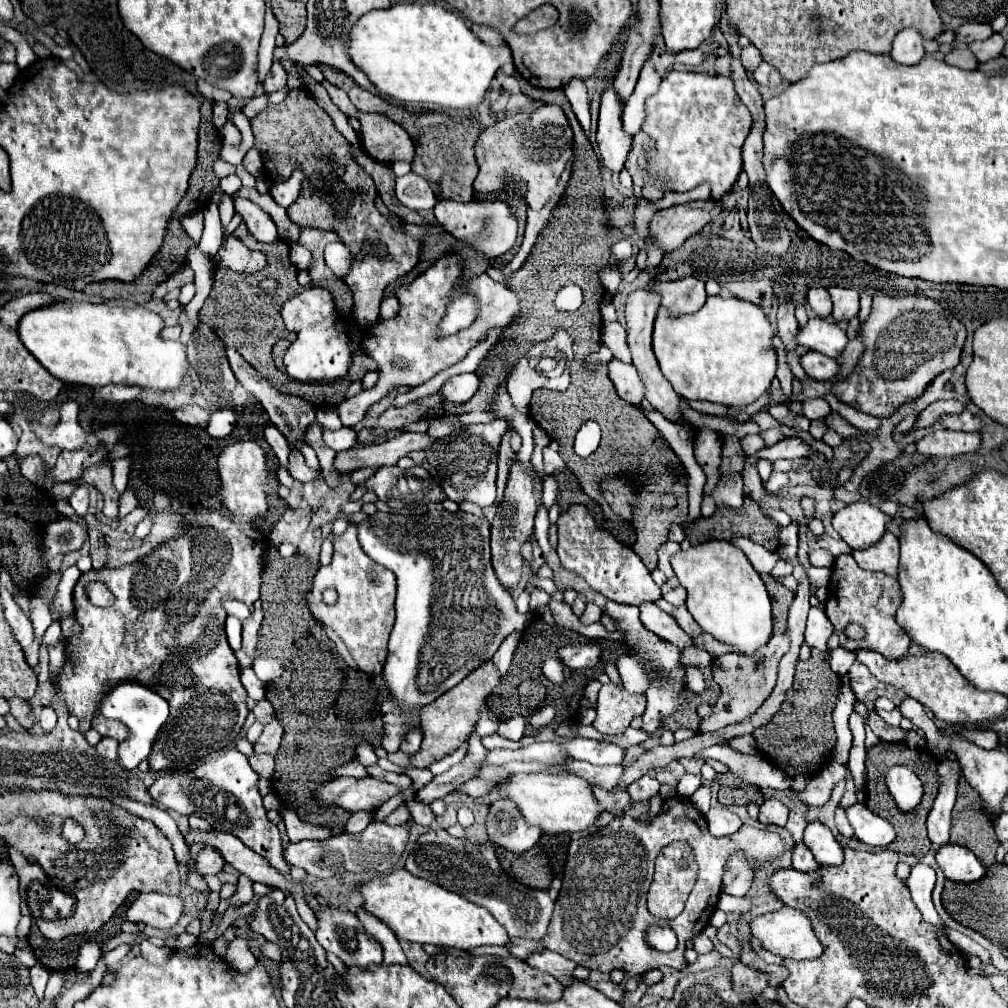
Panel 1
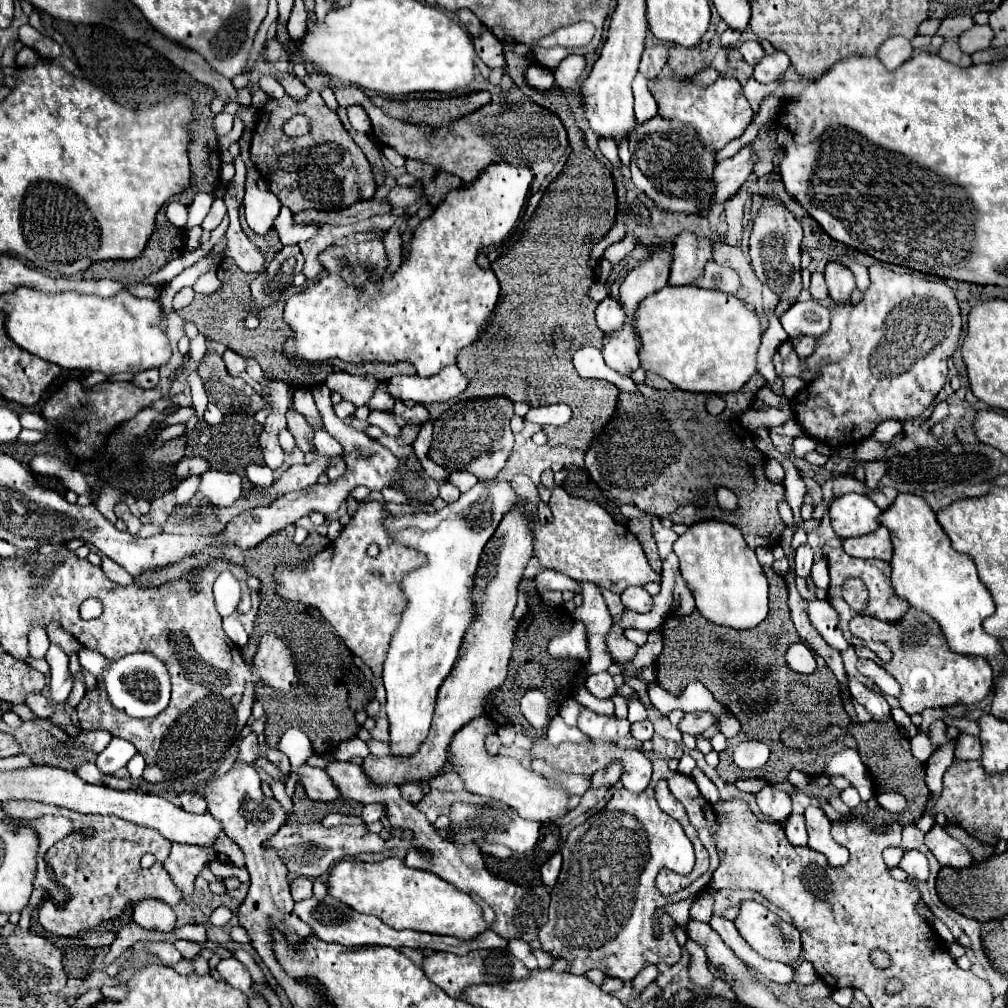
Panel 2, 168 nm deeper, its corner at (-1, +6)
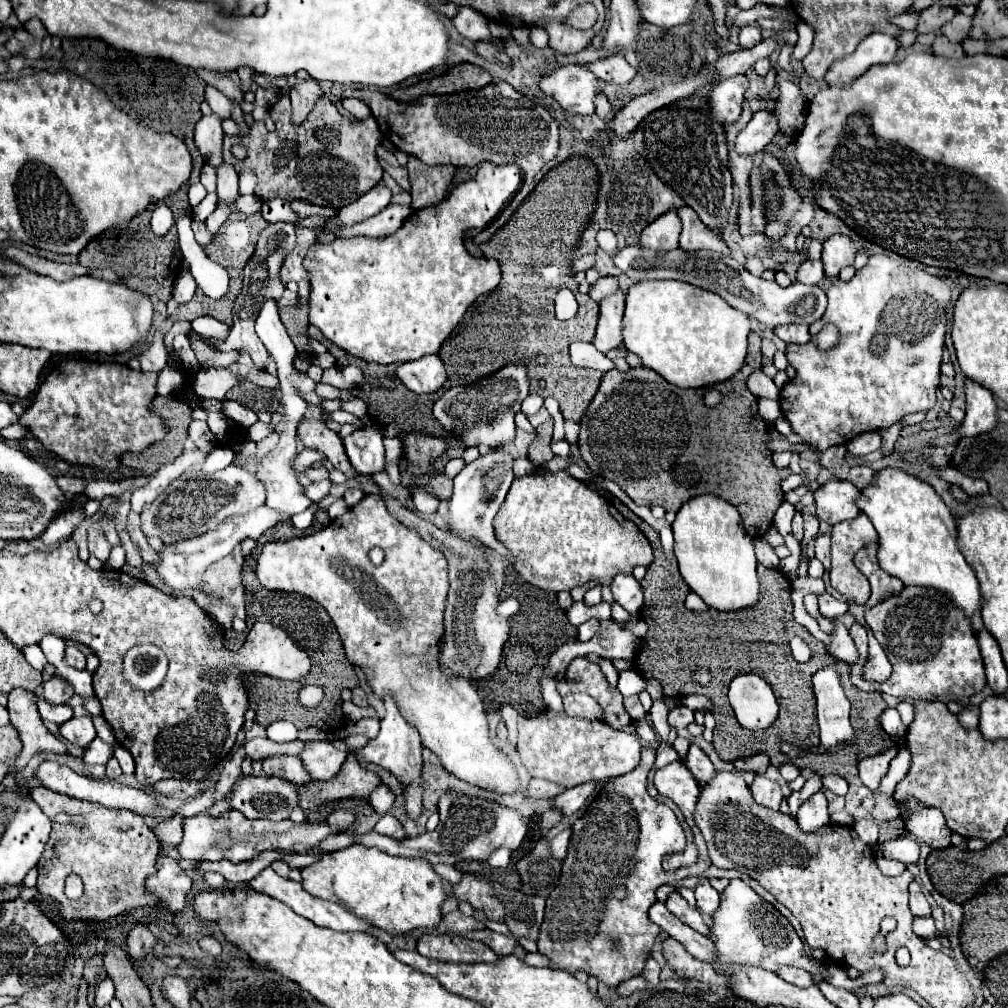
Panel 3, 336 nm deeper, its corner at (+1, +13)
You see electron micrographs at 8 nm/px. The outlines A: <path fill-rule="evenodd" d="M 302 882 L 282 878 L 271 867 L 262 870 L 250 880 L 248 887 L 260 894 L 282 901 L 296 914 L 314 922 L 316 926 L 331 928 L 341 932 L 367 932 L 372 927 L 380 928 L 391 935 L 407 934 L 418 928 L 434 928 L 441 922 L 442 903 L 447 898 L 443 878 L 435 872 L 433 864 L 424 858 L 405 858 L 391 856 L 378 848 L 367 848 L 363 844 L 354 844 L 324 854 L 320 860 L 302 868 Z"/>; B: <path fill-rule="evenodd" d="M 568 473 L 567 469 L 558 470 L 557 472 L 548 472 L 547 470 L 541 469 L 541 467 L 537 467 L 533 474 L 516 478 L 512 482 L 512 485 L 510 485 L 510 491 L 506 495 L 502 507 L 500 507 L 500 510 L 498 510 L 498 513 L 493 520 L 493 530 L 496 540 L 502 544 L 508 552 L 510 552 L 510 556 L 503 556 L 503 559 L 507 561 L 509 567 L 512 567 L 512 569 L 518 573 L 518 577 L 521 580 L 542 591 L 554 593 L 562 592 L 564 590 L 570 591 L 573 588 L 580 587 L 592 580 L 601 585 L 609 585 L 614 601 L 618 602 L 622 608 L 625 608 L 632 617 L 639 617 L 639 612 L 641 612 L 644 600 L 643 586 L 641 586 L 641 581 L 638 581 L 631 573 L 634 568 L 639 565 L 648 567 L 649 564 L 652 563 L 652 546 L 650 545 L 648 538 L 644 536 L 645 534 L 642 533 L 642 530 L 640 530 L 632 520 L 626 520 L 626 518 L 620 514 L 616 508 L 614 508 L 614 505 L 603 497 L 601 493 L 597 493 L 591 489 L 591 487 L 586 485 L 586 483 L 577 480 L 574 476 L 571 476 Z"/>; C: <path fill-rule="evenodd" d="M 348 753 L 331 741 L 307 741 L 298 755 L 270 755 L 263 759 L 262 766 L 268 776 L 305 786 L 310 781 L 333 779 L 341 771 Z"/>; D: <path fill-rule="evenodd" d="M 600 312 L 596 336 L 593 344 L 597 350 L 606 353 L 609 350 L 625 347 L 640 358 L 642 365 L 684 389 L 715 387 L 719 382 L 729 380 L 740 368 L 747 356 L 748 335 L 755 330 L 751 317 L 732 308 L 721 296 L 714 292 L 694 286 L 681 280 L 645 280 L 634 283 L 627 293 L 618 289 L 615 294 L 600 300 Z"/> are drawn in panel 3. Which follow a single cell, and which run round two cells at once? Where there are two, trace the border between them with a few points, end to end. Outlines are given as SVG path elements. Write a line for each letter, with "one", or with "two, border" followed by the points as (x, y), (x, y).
A: two, border (301, 884), (303, 889), (317, 897), (340, 903), (371, 927)
B: two, border (630, 573), (620, 571), (609, 584)
C: two, border (298, 755), (301, 764), (312, 780)
D: two, border (625, 293), (621, 330), (623, 346)

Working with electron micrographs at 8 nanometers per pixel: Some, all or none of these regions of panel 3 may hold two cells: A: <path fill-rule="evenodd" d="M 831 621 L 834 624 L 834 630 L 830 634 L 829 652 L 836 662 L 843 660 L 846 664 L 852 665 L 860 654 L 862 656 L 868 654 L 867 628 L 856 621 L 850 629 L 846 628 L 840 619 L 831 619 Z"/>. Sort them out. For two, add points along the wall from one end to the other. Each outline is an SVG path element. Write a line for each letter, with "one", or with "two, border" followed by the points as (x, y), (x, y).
A: two, border (849, 629), (848, 633), (855, 645), (858, 656)

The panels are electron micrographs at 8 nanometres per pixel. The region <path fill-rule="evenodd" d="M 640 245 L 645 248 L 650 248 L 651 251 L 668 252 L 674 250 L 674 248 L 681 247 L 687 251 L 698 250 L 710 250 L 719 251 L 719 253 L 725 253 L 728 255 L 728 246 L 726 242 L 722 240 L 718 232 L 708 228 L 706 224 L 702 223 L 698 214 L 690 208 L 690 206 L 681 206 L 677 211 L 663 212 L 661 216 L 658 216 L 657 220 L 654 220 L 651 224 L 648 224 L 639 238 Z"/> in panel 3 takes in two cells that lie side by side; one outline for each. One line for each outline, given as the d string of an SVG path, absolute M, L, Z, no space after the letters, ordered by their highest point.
M681 206L678 211L682 221L679 247L687 251L710 250L728 255L728 246L718 232L702 223L698 214L690 206Z
M678 211L663 212L640 233L639 242L642 247L651 251L668 252L679 248L682 221Z

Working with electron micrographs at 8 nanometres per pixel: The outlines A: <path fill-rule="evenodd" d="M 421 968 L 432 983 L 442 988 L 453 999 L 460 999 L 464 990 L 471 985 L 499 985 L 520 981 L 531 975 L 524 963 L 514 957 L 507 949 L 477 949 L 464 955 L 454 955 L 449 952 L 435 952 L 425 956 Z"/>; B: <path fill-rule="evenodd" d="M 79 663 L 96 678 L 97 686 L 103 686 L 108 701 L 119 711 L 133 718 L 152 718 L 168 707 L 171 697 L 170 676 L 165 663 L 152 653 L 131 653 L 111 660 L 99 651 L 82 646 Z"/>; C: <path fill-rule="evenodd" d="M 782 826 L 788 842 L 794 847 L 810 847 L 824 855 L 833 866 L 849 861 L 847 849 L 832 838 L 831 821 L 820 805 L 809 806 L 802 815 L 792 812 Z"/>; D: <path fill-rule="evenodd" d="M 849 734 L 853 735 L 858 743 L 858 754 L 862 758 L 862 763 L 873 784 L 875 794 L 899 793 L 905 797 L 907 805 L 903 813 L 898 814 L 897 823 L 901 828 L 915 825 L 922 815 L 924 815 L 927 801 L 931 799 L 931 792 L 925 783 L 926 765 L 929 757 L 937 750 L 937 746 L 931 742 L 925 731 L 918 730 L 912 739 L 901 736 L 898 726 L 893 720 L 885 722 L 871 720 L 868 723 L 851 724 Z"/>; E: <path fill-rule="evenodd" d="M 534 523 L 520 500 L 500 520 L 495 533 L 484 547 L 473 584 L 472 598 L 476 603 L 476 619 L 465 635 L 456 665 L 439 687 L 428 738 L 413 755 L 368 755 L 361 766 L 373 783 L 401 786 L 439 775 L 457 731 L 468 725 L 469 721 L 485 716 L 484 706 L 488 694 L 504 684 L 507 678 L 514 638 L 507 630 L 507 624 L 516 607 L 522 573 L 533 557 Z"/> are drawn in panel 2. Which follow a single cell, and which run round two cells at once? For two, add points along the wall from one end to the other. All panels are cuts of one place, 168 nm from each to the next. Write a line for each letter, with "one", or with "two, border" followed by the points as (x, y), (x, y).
A: one
B: one
C: two, border (804, 814), (806, 830), (807, 845)
D: two, border (909, 740), (911, 752), (924, 763)
E: one

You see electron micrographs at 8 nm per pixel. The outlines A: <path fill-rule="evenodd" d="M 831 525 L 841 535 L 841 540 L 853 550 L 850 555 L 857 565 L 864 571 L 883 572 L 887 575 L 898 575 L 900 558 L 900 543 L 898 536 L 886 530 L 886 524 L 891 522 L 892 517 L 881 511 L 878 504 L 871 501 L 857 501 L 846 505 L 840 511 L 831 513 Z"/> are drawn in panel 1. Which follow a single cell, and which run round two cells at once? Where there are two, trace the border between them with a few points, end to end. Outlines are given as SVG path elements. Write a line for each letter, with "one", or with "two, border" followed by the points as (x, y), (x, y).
A: two, border (885, 529), (884, 533), (872, 544), (865, 548), (853, 550)

